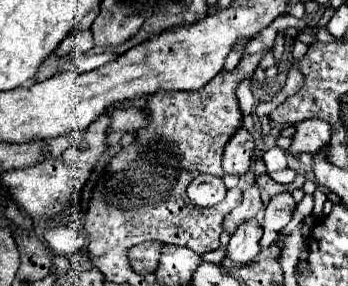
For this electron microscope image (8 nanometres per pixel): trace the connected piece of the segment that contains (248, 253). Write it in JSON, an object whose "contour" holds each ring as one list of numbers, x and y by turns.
{"contour":[[253,219,251,223,245,223,231,235,231,241,227,245,227,257,233,263,253,263,261,253,261,245,259,245,261,235,263,235,263,229,259,227,257,219]]}

